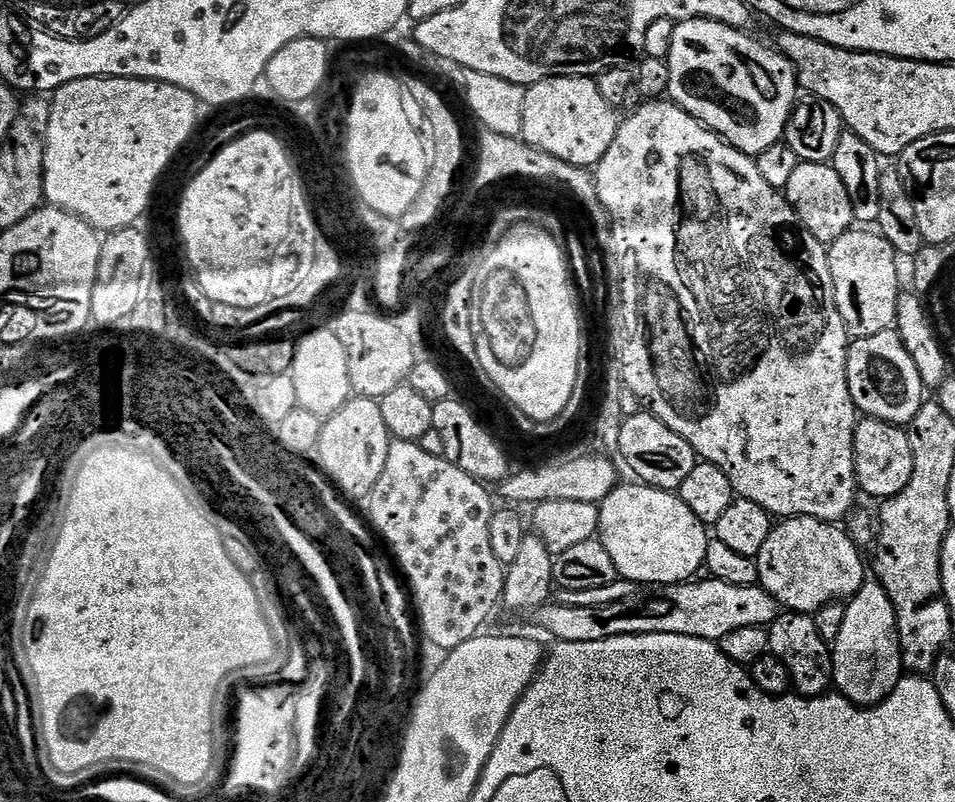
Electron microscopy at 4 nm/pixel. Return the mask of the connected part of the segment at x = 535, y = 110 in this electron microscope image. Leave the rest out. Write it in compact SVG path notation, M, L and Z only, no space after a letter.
M552 76L531 85L525 94L525 108L522 110L522 139L525 144L534 146L554 158L562 158L562 162L570 162L574 166L592 168L610 150L610 142L614 142L614 134L620 128L617 109L605 102L598 91L595 79L590 76Z

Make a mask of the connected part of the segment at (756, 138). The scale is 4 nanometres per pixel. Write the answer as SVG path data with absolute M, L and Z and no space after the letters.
M681 20L674 30L674 38L670 42L670 54L668 55L668 69L670 70L670 86L668 87L668 96L673 104L679 108L685 108L699 124L705 124L712 132L718 135L728 143L732 148L736 148L742 154L756 157L762 154L770 146L781 143L784 138L784 131L788 125L788 119L792 113L792 108L798 99L798 85L796 82L796 67L783 56L775 47L767 48L764 44L759 44L754 37L748 36L747 31L739 28L731 28L717 20Z

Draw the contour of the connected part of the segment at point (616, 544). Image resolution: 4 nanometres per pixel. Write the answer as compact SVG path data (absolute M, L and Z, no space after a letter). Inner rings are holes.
M643 482L623 483L618 486L600 505L600 530L598 539L606 546L616 567L617 577L631 580L633 584L667 586L686 584L693 579L696 571L704 568L704 559L710 539L709 529L698 518L694 518L690 506L682 502L675 491L667 488L651 488Z

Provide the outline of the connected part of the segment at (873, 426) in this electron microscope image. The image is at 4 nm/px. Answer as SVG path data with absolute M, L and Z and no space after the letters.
M864 418L856 425L854 434L854 466L859 491L883 502L902 494L910 486L914 474L914 450L910 450L910 438L899 424Z

